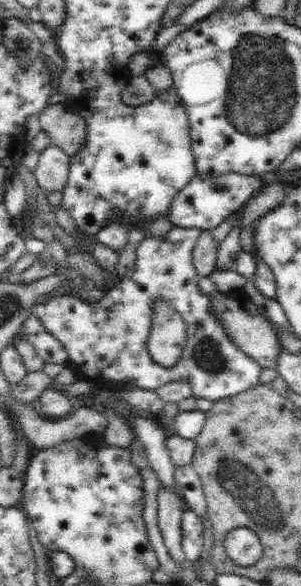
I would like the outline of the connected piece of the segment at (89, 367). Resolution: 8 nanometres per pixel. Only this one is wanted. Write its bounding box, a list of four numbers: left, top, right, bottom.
[31,226,263,402]

